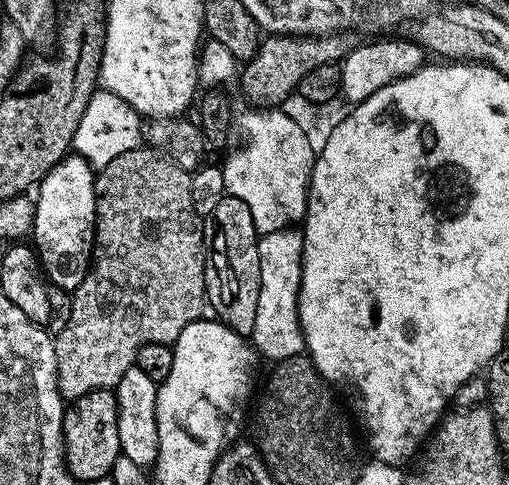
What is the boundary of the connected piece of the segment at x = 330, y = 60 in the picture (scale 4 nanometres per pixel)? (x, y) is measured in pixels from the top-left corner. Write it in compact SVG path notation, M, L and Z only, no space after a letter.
M328 33L325 37L283 37L269 35L260 42L257 53L244 62L239 73L241 89L249 96L253 107L281 107L289 96L297 93L303 75L315 71L315 67L332 65L344 61L355 41L349 33Z

